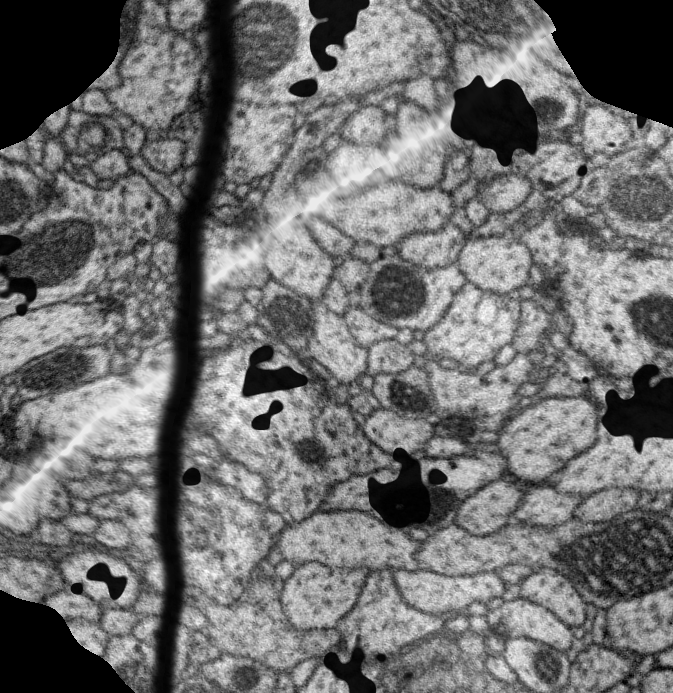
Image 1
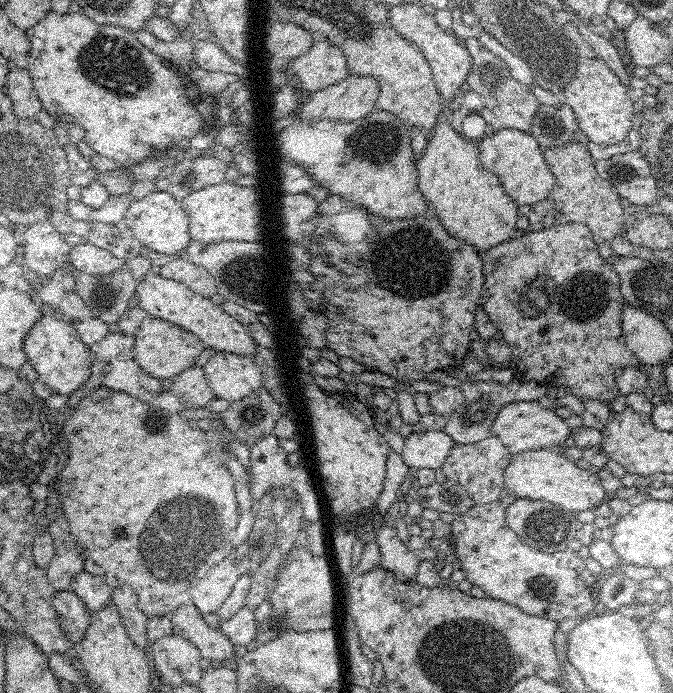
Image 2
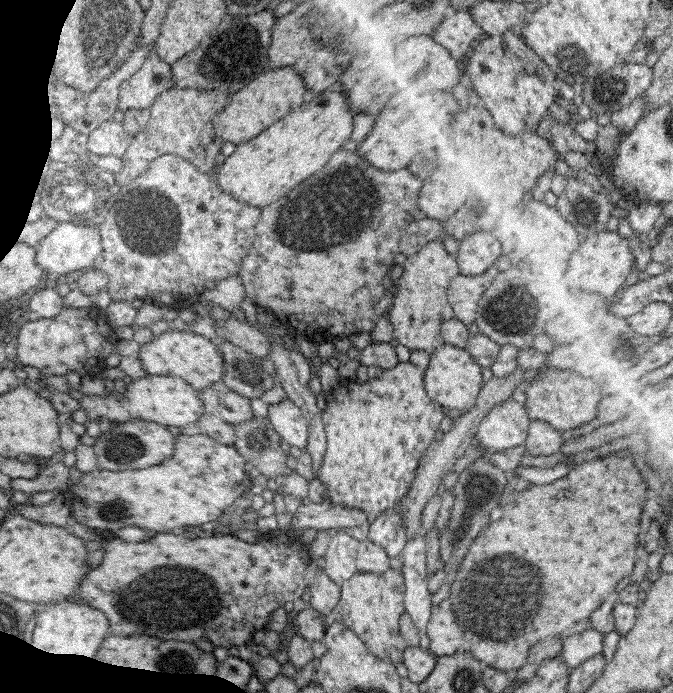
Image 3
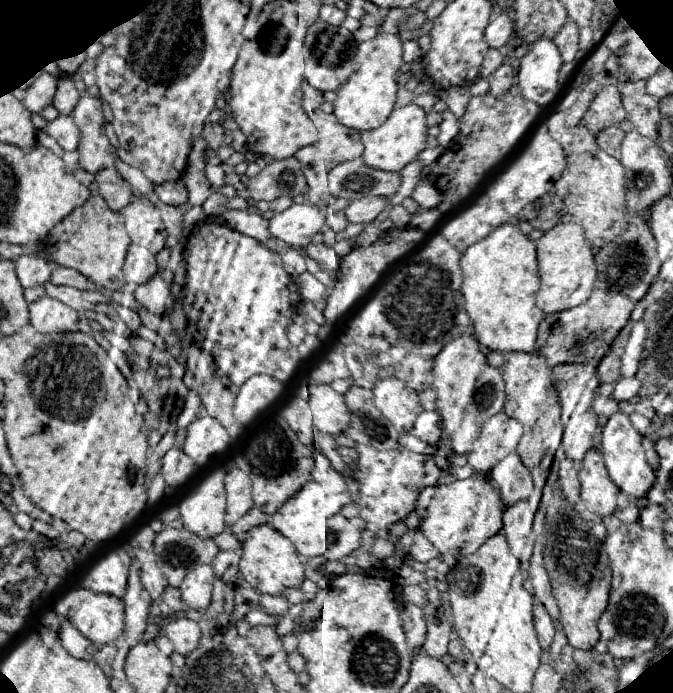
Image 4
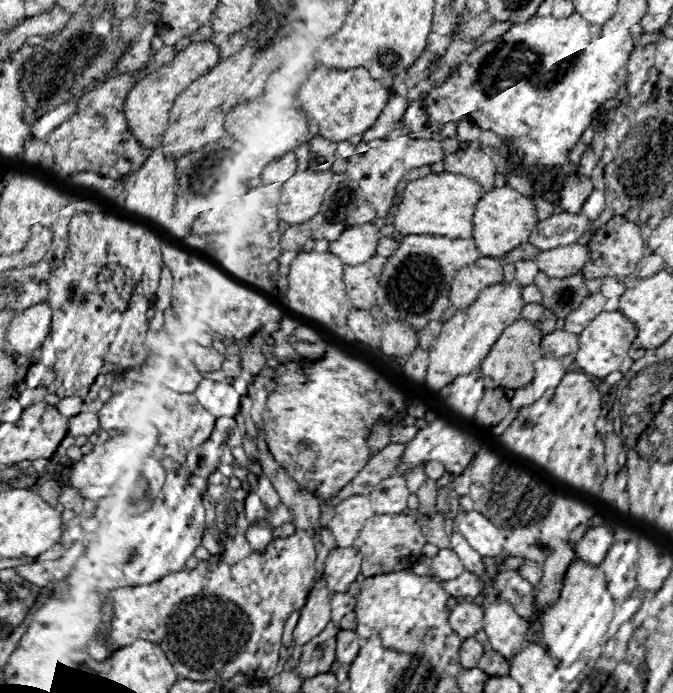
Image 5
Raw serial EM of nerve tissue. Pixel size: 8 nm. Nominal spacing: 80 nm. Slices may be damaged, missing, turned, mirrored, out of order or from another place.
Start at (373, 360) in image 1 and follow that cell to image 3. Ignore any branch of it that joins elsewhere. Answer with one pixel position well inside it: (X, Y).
(478, 252)

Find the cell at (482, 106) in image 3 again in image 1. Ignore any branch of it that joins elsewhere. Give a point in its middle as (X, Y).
(471, 402)

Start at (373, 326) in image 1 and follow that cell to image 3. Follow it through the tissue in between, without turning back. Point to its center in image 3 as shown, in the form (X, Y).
(465, 294)

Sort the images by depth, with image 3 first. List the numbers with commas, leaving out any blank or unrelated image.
3, 4, 2, 5, 1

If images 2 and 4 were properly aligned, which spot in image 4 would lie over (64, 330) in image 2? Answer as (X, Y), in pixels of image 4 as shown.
(120, 562)

